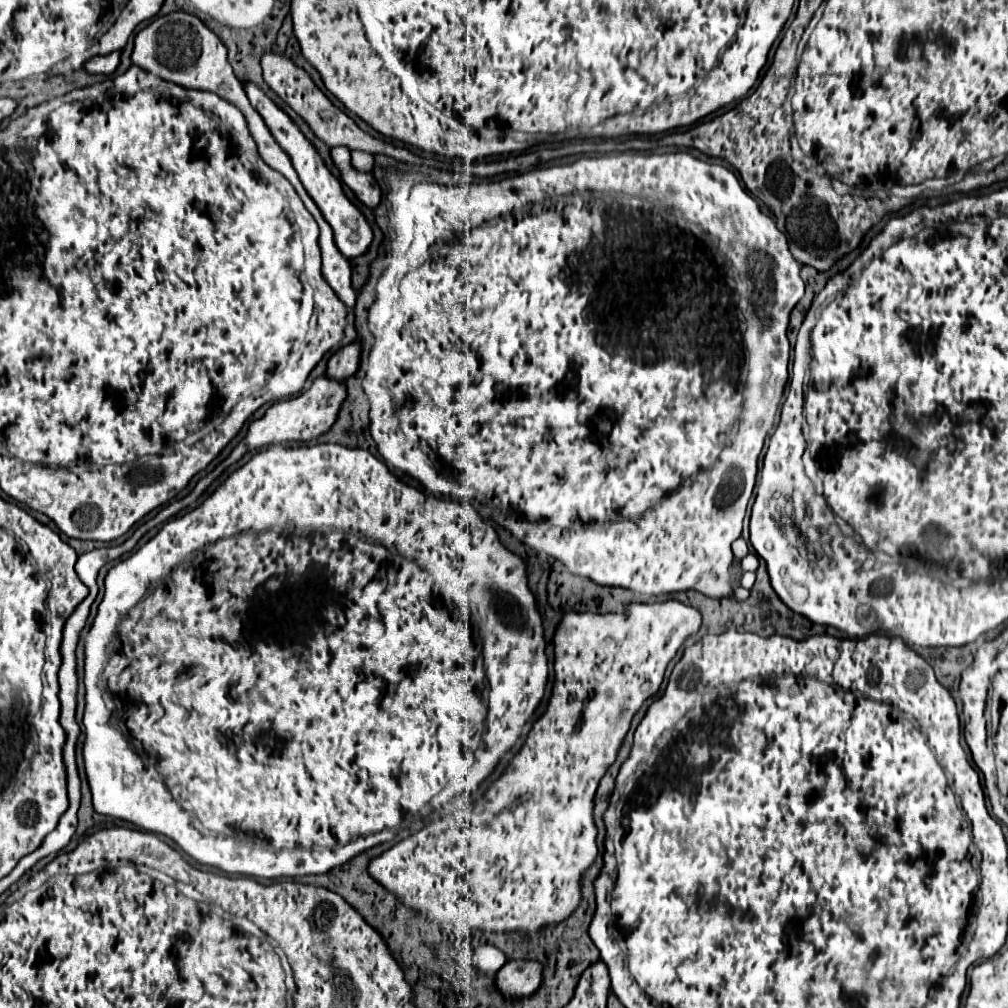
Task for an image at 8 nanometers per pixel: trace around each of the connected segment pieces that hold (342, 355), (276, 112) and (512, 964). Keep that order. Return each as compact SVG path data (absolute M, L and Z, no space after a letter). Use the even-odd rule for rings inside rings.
M354 341L354 343L338 349L328 361L326 375L332 379L340 379L340 381L354 375L358 365L360 365L360 349L362 349L360 341Z
M244 83L244 91L246 91L246 97L250 99L252 107L262 115L262 119L266 121L268 129L272 131L274 139L278 141L278 145L290 155L292 159L292 165L304 185L304 189L308 191L308 195L314 199L314 203L318 205L318 209L322 211L324 219L330 223L330 227L334 229L334 241L338 245L338 249L342 251L344 257L348 259L354 259L354 257L360 257L368 251L370 243L372 243L372 229L366 221L366 217L360 213L358 207L354 207L350 203L350 199L344 195L342 191L342 185L340 181L332 175L332 171L326 167L324 159L320 157L320 153L316 151L316 147L304 137L304 133L298 129L298 125L256 85L256 83Z
M510 959L496 973L496 985L506 997L532 995L542 981L542 965L532 959Z

